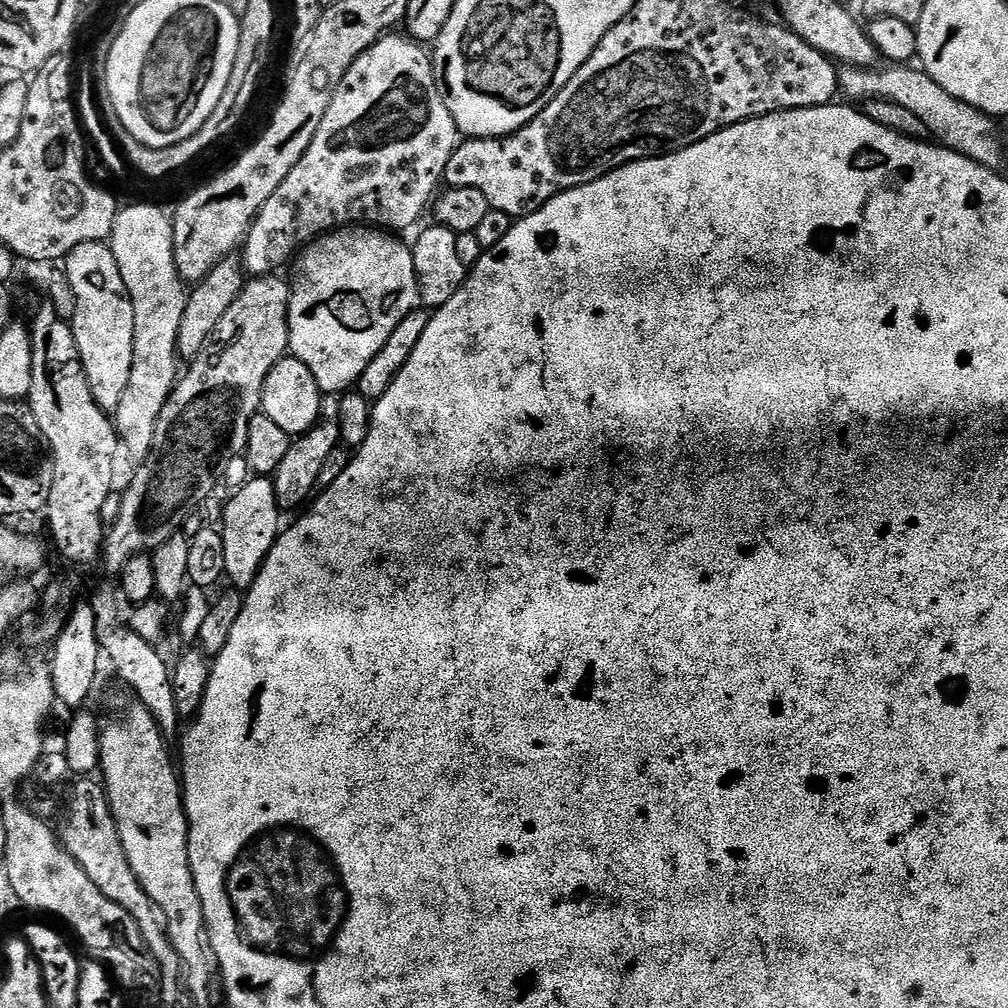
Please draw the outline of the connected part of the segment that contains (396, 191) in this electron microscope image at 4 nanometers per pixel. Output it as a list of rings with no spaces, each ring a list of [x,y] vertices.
[[[389,34],[380,37],[376,45],[364,51],[354,62],[354,66],[350,66],[350,70],[346,70],[346,74],[326,110],[326,118],[322,118],[322,122],[318,126],[318,134],[314,134],[314,142],[310,142],[306,154],[302,154],[302,158],[298,158],[298,166],[294,166],[294,170],[290,170],[290,174],[286,174],[286,182],[282,182],[282,186],[278,186],[278,190],[274,190],[274,194],[270,194],[270,198],[266,198],[262,210],[253,220],[242,245],[242,263],[244,271],[249,277],[273,275],[277,270],[280,270],[276,268],[282,267],[288,259],[289,263],[301,249],[311,244],[316,237],[338,228],[349,226],[375,226],[380,230],[408,228],[433,203],[444,178],[446,162],[450,162],[450,154],[454,154],[458,143],[456,123],[450,110],[446,110],[446,102],[442,98],[442,94],[438,94],[429,49],[423,43],[417,42],[407,35],[396,35]]]

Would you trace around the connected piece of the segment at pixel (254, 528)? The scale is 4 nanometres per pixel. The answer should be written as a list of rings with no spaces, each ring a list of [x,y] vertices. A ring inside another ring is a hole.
[[[253,477],[227,504],[221,534],[224,542],[225,577],[235,589],[247,591],[260,572],[270,549],[280,533],[280,507],[275,483],[269,477]]]

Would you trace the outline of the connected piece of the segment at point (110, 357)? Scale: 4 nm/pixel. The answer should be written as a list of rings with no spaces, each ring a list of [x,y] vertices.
[[[97,242],[75,248],[63,261],[62,271],[74,290],[76,309],[70,323],[88,385],[96,405],[109,414],[115,413],[118,402],[122,402],[126,382],[130,382],[130,366],[134,358],[134,306],[126,290],[126,282],[122,282],[122,270],[118,270],[118,262],[114,262],[111,247],[107,243]]]

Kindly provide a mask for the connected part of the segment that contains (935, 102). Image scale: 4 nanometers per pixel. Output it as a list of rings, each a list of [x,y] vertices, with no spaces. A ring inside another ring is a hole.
[[[844,66],[838,72],[838,88],[849,96],[852,102],[869,100],[889,100],[898,102],[898,106],[906,106],[917,118],[922,118],[928,127],[928,136],[935,143],[948,148],[951,152],[961,152],[966,158],[978,162],[993,170],[1001,166],[1004,148],[1000,145],[1000,132],[996,129],[997,121],[993,117],[979,112],[974,106],[946,94],[934,78],[916,66],[884,66],[881,72],[866,68]],[[916,67],[916,68],[912,68]],[[852,99],[852,100],[851,100]],[[860,100],[860,101],[856,101]]]

